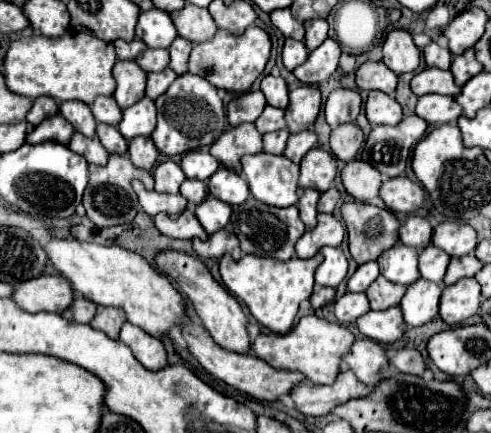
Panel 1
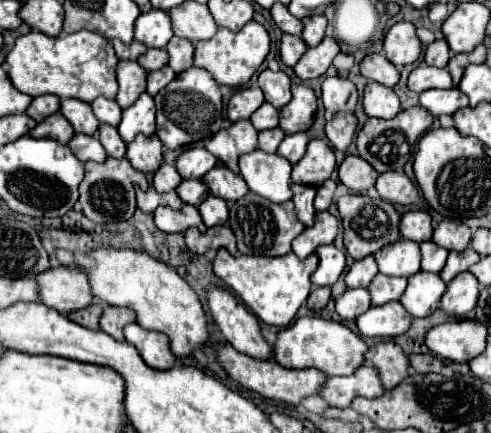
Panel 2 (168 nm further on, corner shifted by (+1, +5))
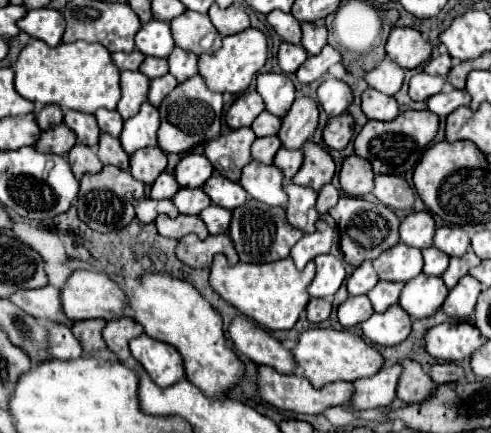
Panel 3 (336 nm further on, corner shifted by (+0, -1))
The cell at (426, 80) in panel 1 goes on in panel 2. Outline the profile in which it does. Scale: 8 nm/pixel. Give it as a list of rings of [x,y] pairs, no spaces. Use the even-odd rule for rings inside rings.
[[[426,64],[416,66],[408,78],[408,88],[418,94],[424,90],[430,90],[430,88],[450,88],[450,86],[454,86],[454,84],[452,84],[450,72],[446,68],[434,68],[434,66],[426,66]]]

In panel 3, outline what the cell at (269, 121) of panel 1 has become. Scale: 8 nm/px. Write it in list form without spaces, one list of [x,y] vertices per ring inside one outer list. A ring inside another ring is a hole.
[[[263,110],[263,112],[255,118],[255,122],[251,124],[251,128],[253,128],[253,132],[255,132],[259,138],[271,136],[271,134],[277,134],[277,132],[279,132],[281,120],[279,120],[277,116],[273,116],[271,112]]]

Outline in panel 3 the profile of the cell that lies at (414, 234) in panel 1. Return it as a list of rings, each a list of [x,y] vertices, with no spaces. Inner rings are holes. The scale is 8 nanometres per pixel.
[[[427,210],[409,214],[399,226],[401,242],[421,250],[433,246],[433,234],[435,234],[435,220],[433,214]]]

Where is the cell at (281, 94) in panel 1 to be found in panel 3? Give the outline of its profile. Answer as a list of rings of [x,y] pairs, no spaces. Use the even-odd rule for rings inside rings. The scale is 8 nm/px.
[[[269,72],[269,74],[259,74],[257,76],[257,92],[263,96],[265,108],[271,114],[281,118],[293,104],[295,86],[289,80],[289,76]]]

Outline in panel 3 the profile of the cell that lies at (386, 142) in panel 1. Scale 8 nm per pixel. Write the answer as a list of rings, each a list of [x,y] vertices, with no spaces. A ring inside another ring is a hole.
[[[405,110],[391,122],[369,120],[355,138],[355,154],[367,158],[375,174],[405,176],[405,172],[419,162],[427,144],[435,138],[437,130],[439,130],[439,118],[429,110]]]

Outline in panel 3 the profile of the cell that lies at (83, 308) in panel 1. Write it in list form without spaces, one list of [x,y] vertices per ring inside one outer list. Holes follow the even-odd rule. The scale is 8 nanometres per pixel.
[[[83,320],[83,322],[75,322],[73,326],[73,334],[75,338],[81,342],[83,354],[97,354],[101,350],[105,350],[105,340],[101,336],[101,330],[105,328],[105,320]]]

